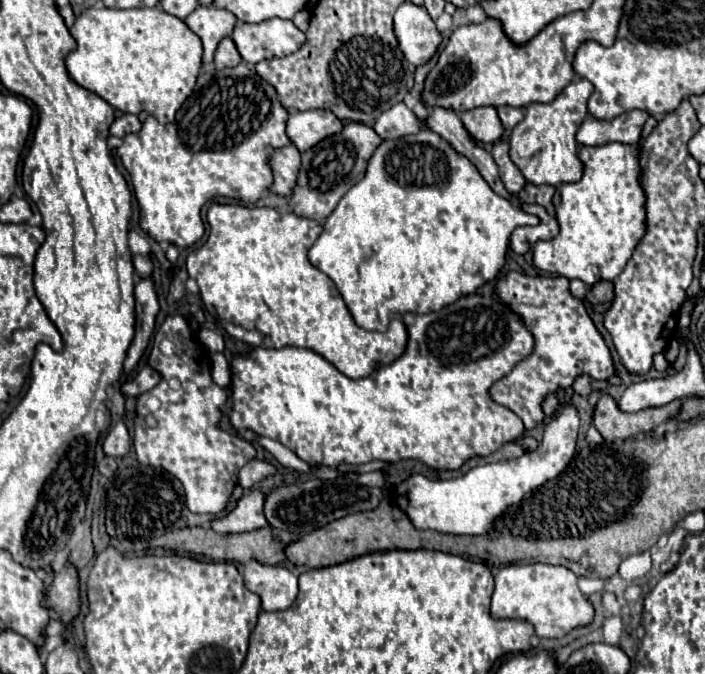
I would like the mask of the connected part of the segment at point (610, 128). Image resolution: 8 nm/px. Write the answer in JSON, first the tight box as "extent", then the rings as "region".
{"extent":[576,109,648,145],"region":[[[640,109],[626,111],[618,117],[614,117],[612,121],[604,121],[604,119],[596,119],[596,117],[588,115],[578,129],[576,141],[580,145],[604,145],[604,143],[612,143],[612,141],[636,145],[636,143],[640,143],[642,127],[644,127],[646,119],[648,119],[648,113],[640,111]]]}

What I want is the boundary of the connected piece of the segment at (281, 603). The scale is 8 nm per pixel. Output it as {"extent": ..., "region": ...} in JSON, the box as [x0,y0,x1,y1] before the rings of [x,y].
{"extent":[244,561,298,611],"region":[[[250,561],[244,565],[244,583],[260,595],[264,611],[288,609],[298,595],[298,579],[284,565],[260,565]]]}

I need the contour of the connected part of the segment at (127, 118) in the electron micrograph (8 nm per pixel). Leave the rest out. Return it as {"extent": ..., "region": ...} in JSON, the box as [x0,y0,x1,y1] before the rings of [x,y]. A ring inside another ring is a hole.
{"extent":[110,115,142,137],"region":[[[122,115],[122,117],[118,117],[118,119],[112,123],[110,135],[124,137],[124,135],[128,135],[128,133],[140,131],[140,127],[142,127],[142,123],[140,123],[140,119],[138,119],[136,115]]]}

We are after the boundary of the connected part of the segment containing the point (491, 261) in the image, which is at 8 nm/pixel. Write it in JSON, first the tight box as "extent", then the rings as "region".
{"extent":[308,129,540,331],"region":[[[422,129],[416,135],[408,135],[408,137],[400,137],[394,141],[384,141],[374,155],[368,161],[368,169],[366,175],[340,199],[338,207],[332,211],[332,215],[326,219],[324,223],[324,231],[320,233],[320,237],[316,239],[316,243],[310,247],[308,251],[308,259],[310,263],[324,271],[334,285],[338,287],[338,291],[342,293],[356,325],[364,327],[366,331],[386,331],[390,321],[394,317],[402,317],[404,313],[430,313],[430,311],[440,311],[446,305],[456,303],[460,297],[474,293],[478,287],[482,287],[484,283],[496,279],[496,275],[500,273],[500,269],[506,263],[506,251],[510,247],[510,235],[516,227],[520,225],[538,225],[540,219],[536,215],[530,215],[526,211],[522,211],[518,205],[506,201],[504,197],[498,197],[490,185],[484,181],[484,177],[480,175],[480,171],[476,169],[476,165],[460,155],[446,139],[442,139],[438,133],[430,131],[430,129]]]}

